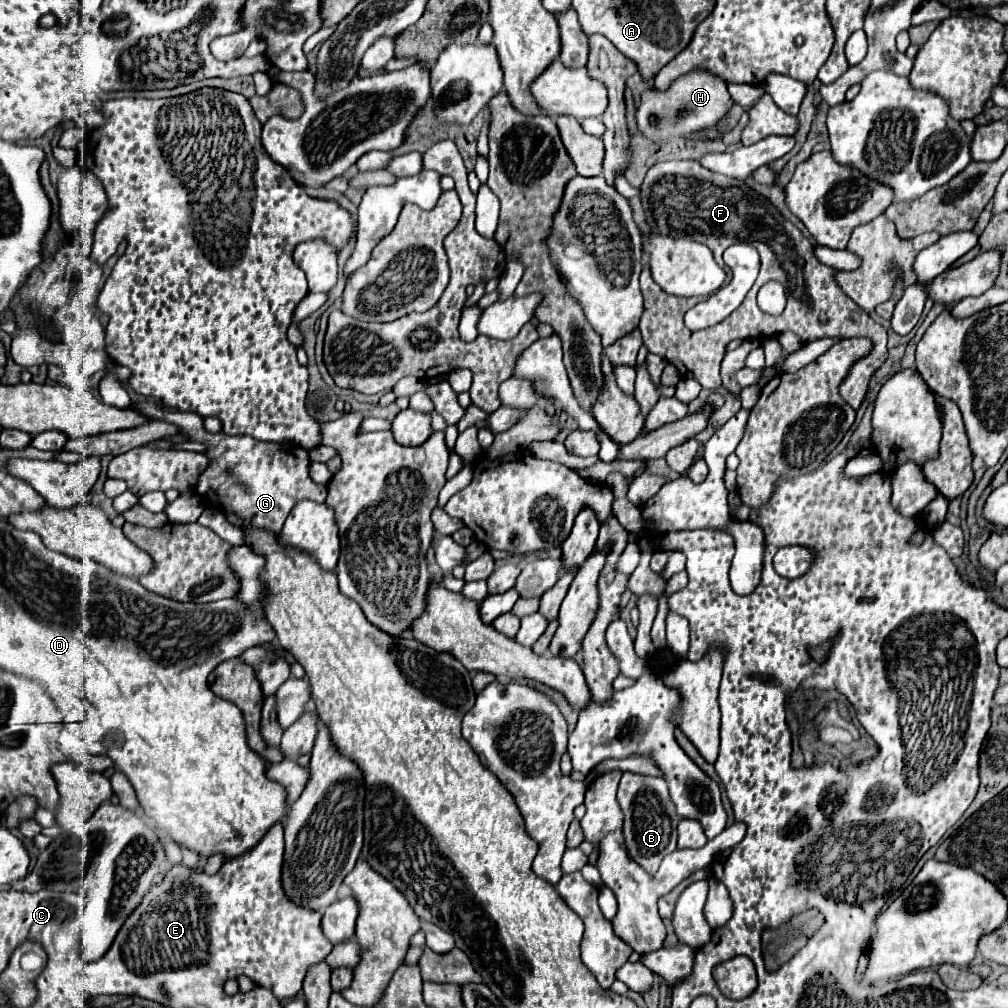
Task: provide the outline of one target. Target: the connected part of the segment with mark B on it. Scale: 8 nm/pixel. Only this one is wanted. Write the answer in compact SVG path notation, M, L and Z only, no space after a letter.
M625 771L617 791L617 803L625 815L623 819L623 835L625 845L635 863L639 863L649 875L655 875L659 869L661 859L671 853L677 845L677 821L679 815L675 813L673 801L667 793L667 783L663 777L651 775L637 775Z

